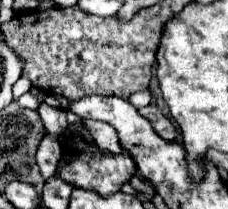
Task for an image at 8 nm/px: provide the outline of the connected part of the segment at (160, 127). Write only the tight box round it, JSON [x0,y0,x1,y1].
[139,104,177,142]

